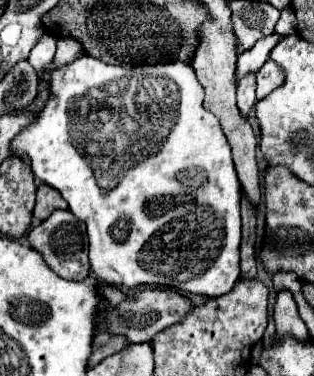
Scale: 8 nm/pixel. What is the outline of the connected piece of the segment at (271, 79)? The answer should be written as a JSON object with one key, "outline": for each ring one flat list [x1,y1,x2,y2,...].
{"outline":[[268,63,262,65,262,69,256,73,256,95,258,99,266,97,268,93,272,93,276,87,280,87,284,81,284,75,280,71,280,67,276,63]]}

